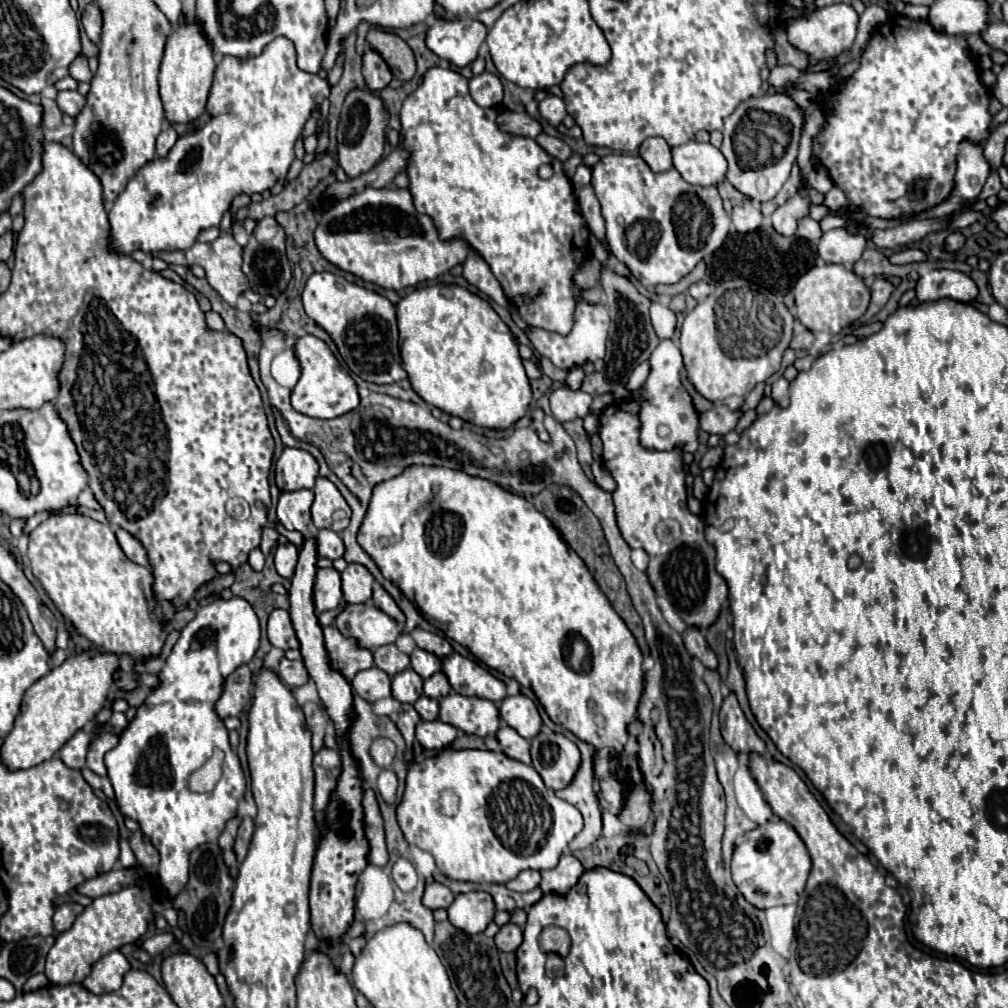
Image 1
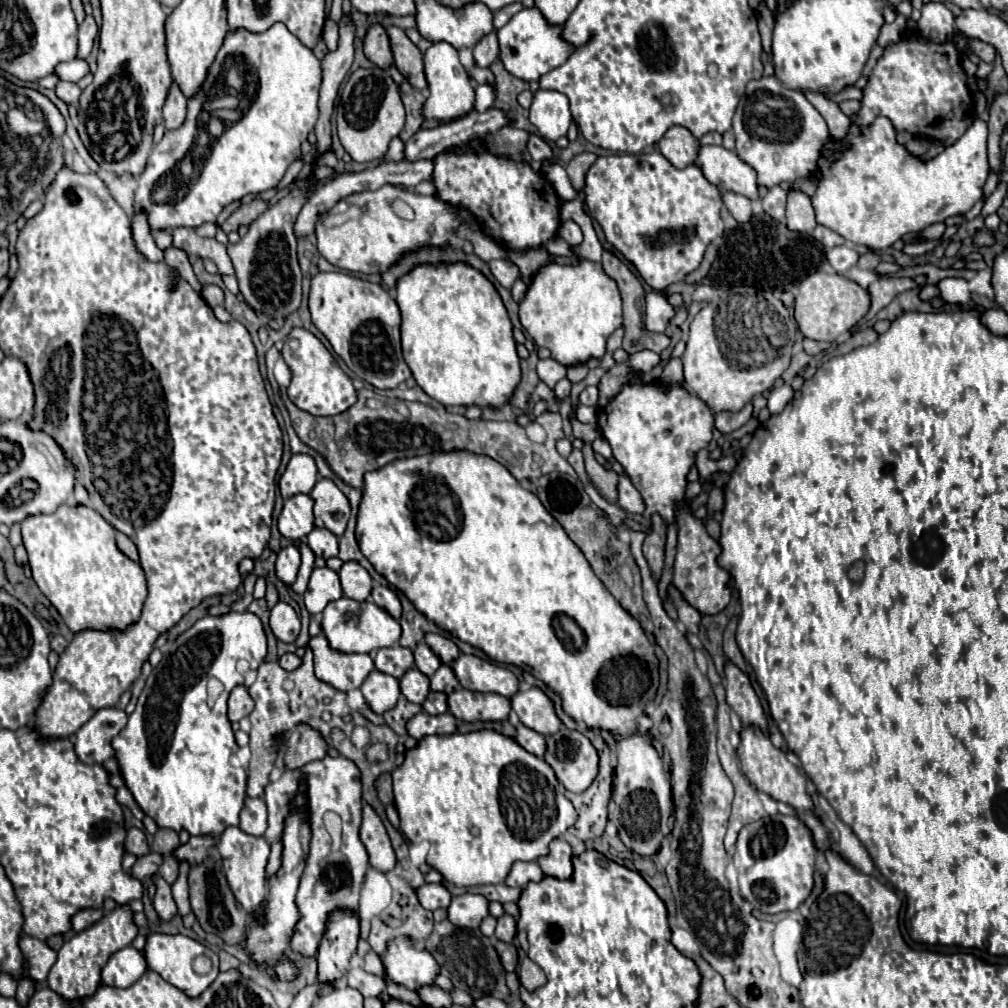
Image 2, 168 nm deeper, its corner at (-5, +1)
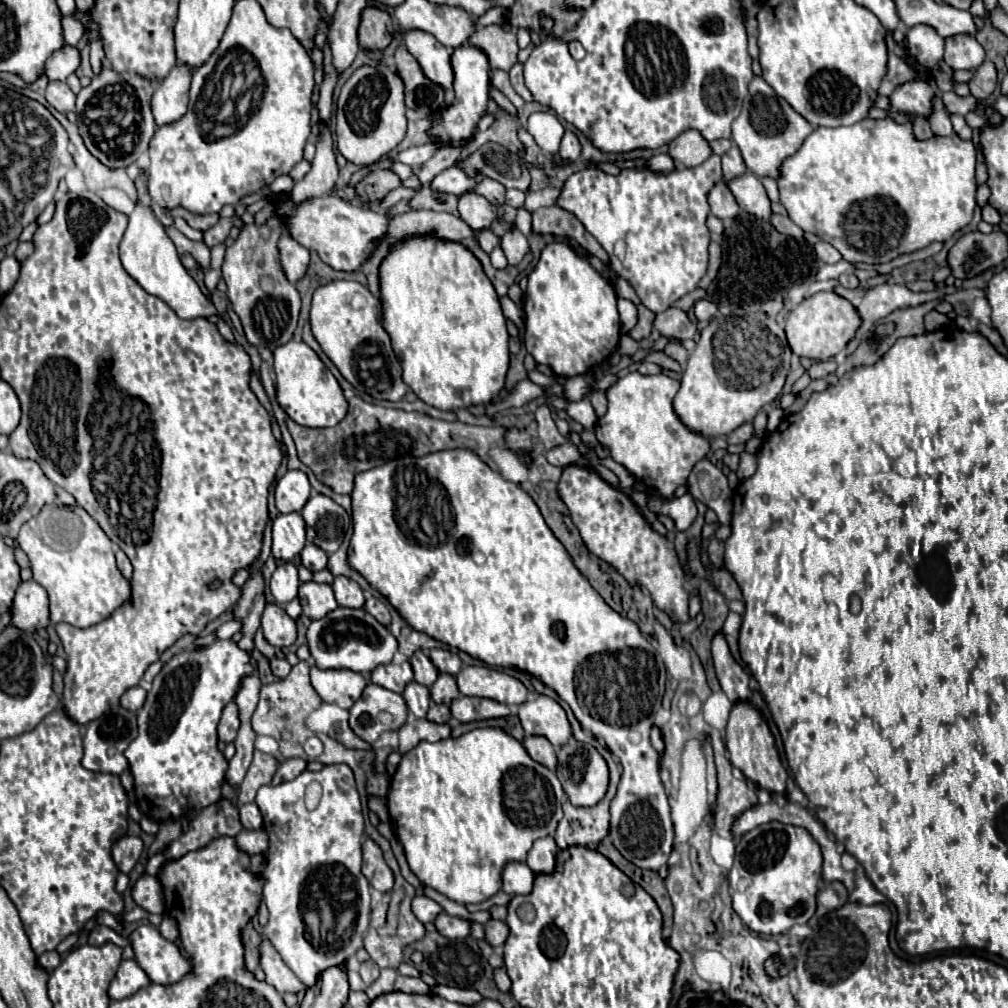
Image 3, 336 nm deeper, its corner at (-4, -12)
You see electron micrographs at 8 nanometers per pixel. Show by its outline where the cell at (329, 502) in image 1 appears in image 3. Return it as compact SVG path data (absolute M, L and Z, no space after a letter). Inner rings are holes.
M313 494L305 508L301 510L307 522L307 540L325 550L327 554L335 552L345 536L345 528L349 526L349 514L335 504L329 496Z

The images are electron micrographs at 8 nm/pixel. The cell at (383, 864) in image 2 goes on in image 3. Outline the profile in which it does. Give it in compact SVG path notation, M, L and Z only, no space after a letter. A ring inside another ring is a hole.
M371 838L363 842L363 874L379 892L389 892L393 888L393 872L385 864L381 848Z

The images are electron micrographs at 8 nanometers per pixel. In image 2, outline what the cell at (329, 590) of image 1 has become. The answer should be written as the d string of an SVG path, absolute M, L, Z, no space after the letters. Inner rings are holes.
M328 567L314 569L310 575L308 589L304 593L304 603L308 613L322 613L330 601L336 601L340 597L342 597L342 587L338 573Z

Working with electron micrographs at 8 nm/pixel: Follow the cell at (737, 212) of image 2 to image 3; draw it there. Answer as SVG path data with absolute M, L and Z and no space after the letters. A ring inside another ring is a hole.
M719 182L713 186L713 190L709 194L709 206L711 206L711 214L715 214L721 220L725 220L725 218L735 220L739 214L739 206L737 206L733 194L727 190L725 182Z

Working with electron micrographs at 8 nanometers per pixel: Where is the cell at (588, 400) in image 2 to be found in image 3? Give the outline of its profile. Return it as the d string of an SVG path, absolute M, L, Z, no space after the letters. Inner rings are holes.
M583 398L583 400L577 400L577 402L571 402L567 406L567 414L579 422L585 430L593 430L595 422L597 422L597 416L595 416L595 410L589 402L589 398Z

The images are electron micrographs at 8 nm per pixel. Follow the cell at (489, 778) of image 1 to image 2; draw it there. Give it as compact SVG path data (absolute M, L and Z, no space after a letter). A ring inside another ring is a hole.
M480 729L480 731L472 731L472 733L452 733L452 735L428 735L428 737L420 739L414 749L406 751L406 759L400 767L396 767L392 771L392 779L394 779L394 805L400 815L400 831L404 833L404 837L410 843L428 841L430 851L428 851L426 863L432 869L436 869L438 873L442 873L442 877L448 883L454 883L456 887L504 883L514 861L536 861L540 855L548 855L548 843L552 839L560 837L576 821L576 809L566 799L566 795L564 795L566 789L556 779L552 767L546 761L538 759L536 755L528 753L524 747L520 747L512 737L506 737L506 735L492 731L492 729Z

